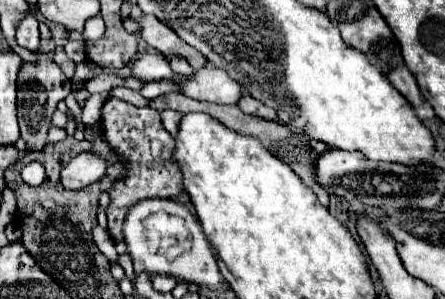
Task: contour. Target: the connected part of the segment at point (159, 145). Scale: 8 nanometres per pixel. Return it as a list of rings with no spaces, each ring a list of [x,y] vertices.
[[[110,97],[104,107],[102,107],[102,129],[106,141],[116,149],[124,159],[126,159],[126,177],[114,185],[110,191],[110,205],[106,209],[108,215],[108,233],[116,245],[118,253],[126,251],[126,243],[122,237],[122,223],[128,213],[128,209],[148,197],[160,197],[160,199],[170,199],[180,193],[182,189],[182,173],[176,161],[172,159],[172,145],[174,139],[172,135],[162,127],[160,115],[156,109],[140,109],[130,103],[124,103],[120,99]]]

